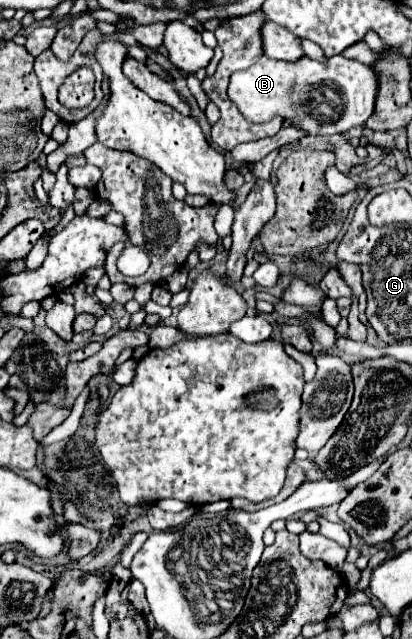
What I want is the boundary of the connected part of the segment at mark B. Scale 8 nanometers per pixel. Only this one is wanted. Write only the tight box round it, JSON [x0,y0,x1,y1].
[228,55,376,135]

